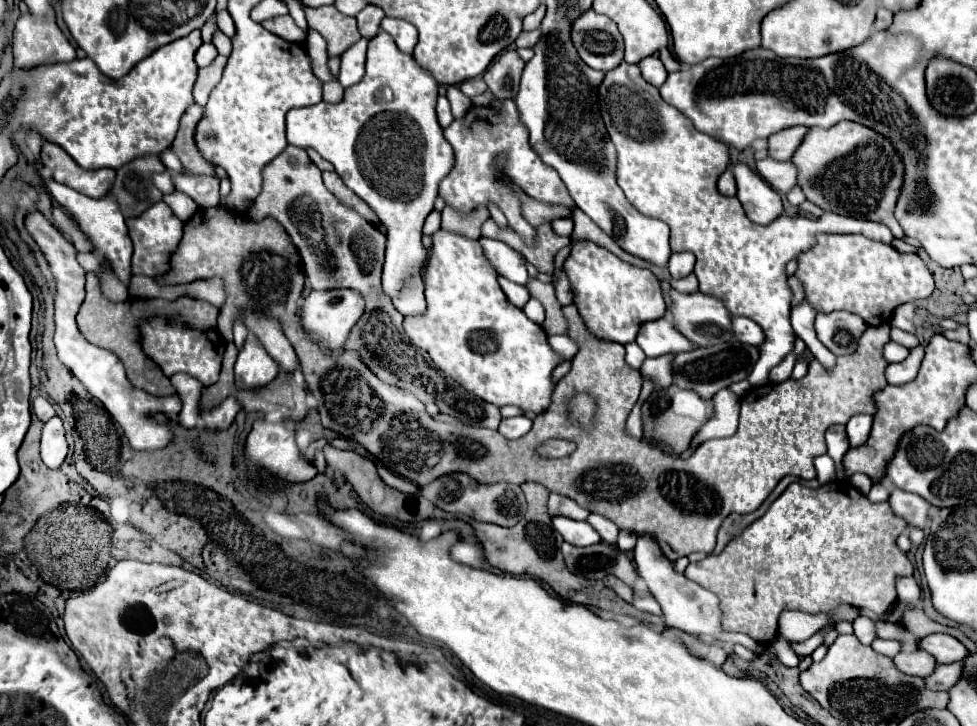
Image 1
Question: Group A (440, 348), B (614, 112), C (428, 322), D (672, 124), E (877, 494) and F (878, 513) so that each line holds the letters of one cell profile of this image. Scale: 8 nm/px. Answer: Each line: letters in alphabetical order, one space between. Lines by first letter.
A C
B D
E
F

